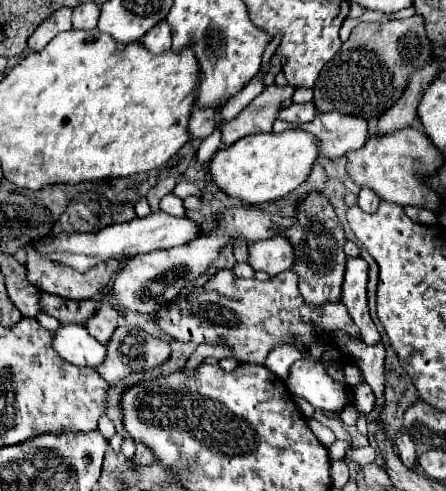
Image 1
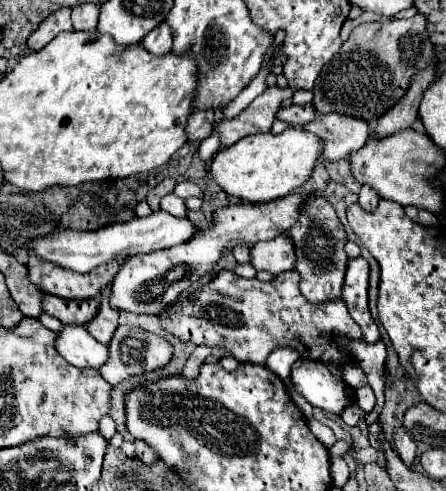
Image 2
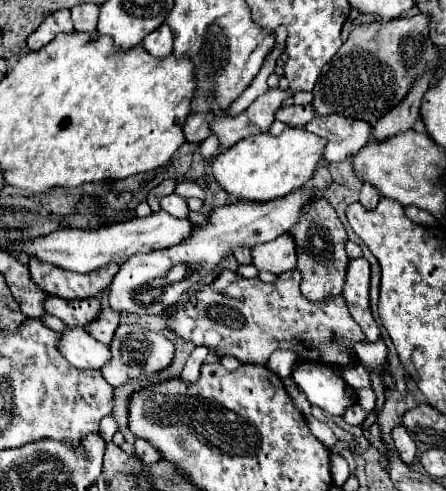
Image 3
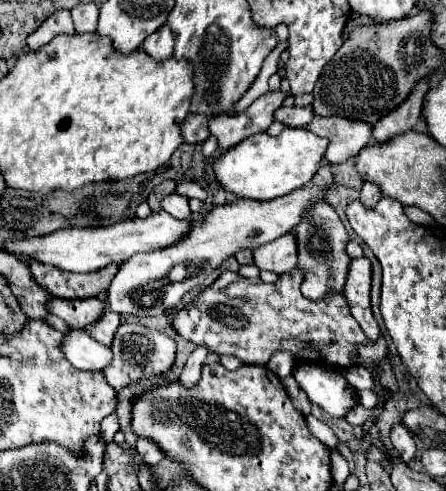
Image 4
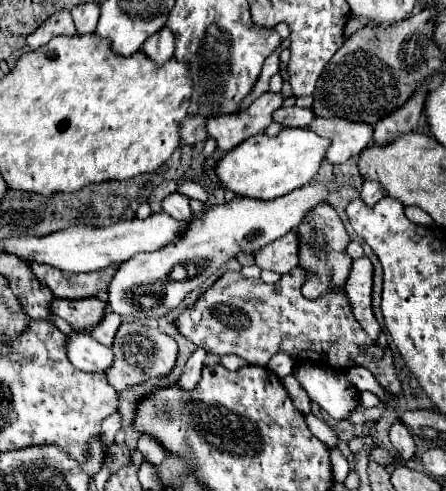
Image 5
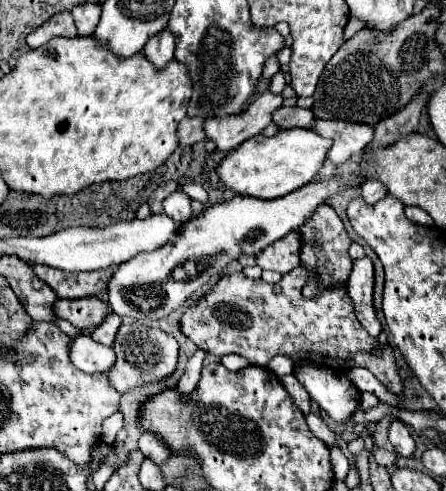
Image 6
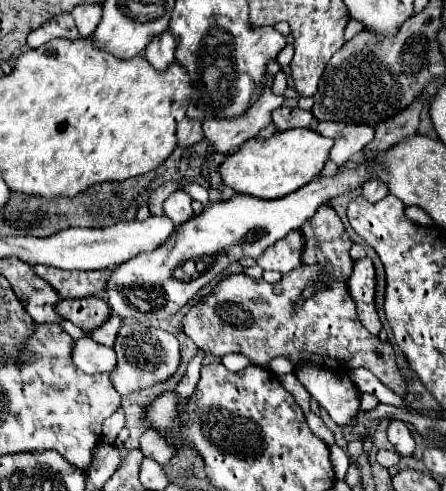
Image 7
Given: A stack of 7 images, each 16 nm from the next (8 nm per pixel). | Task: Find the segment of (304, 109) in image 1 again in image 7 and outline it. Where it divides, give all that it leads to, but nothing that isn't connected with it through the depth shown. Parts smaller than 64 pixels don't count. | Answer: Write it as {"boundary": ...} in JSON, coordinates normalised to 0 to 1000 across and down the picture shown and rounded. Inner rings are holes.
{"boundary":[[[619,220],[610,228],[610,248],[623,265],[650,265],[650,261],[668,261],[668,257],[700,257],[700,228],[695,224],[677,224],[677,220]]]}

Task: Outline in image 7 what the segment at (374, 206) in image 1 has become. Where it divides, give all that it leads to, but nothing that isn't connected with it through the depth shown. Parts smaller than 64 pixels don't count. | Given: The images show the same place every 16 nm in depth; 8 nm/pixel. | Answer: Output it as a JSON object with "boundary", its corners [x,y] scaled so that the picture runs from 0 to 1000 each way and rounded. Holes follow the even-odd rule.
{"boundary":[[[825,367],[825,375],[812,379],[812,399],[825,407],[825,411],[848,411],[857,407],[861,399],[870,399],[870,383],[861,371],[852,367]]]}

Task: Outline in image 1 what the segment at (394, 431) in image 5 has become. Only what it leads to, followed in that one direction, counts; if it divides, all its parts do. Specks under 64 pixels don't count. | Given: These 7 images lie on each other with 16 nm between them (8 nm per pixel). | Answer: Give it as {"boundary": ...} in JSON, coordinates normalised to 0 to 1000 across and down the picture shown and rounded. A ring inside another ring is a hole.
{"boundary":[[[897,880],[897,884],[888,888],[883,904],[888,904],[888,912],[892,912],[892,929],[897,929],[897,937],[906,941],[906,949],[919,953],[919,957],[928,957],[928,949],[933,949],[933,912],[928,912],[928,900],[924,900],[910,884]]]}

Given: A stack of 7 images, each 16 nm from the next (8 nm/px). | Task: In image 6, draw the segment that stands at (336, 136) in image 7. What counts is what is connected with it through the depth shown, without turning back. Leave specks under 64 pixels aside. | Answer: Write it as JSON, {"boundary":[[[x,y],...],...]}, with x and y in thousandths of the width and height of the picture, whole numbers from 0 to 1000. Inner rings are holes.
{"boundary":[[[709,240],[695,265],[744,285],[744,297],[735,305],[735,326],[749,334],[771,334],[780,322],[803,318],[834,289],[839,273],[839,261],[825,253],[798,253],[753,240],[749,244]]]}

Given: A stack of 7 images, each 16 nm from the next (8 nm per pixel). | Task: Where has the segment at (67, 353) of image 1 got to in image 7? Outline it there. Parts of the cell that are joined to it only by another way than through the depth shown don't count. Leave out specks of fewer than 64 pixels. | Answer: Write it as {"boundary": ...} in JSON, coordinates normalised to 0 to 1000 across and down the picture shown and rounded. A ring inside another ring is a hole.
{"boundary":[[[202,684],[175,688],[161,701],[161,737],[193,762],[247,758],[260,745],[260,717],[242,705],[211,697]]]}

